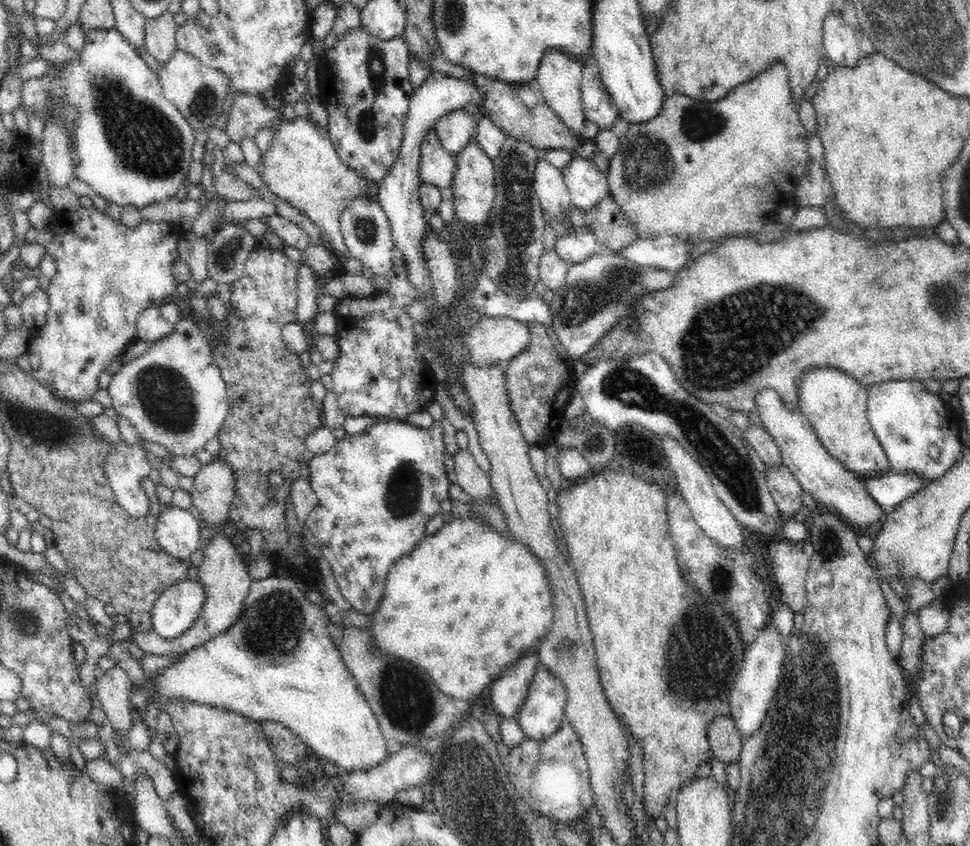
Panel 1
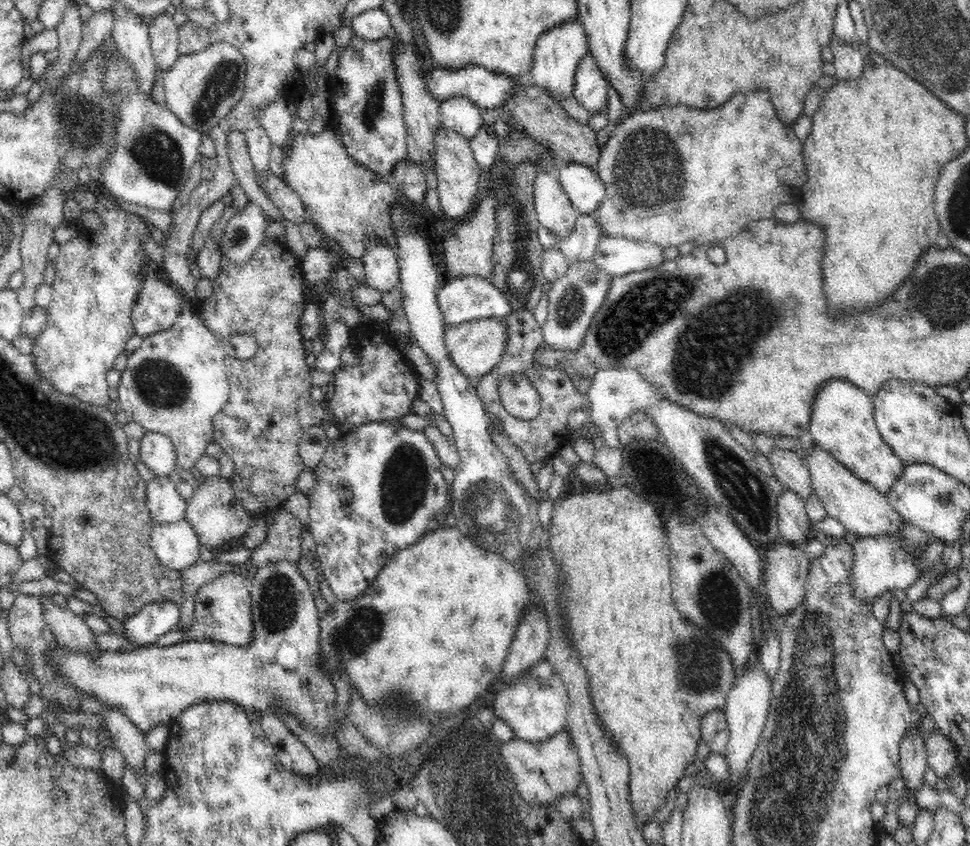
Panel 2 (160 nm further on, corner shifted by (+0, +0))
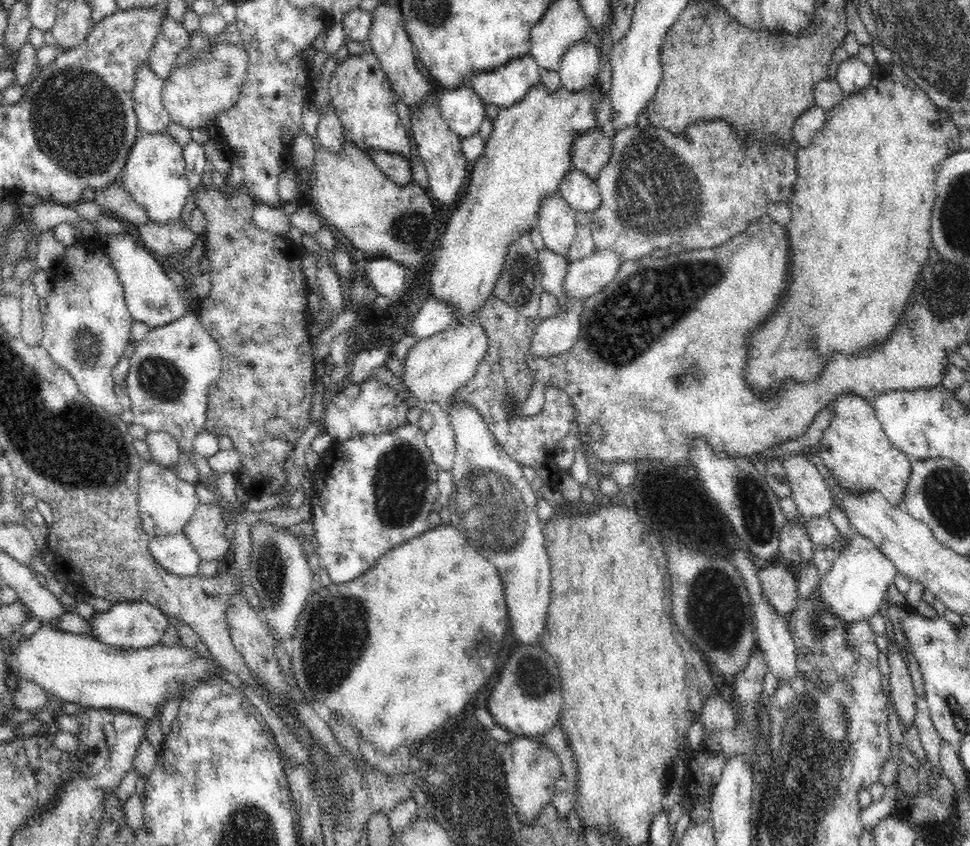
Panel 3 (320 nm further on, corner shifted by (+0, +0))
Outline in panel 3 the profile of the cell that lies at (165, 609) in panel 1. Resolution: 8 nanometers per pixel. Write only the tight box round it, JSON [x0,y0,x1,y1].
[89,601,168,648]

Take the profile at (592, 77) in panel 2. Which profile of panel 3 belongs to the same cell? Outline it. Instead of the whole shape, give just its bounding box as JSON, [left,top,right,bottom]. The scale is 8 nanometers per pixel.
[558,38,600,94]

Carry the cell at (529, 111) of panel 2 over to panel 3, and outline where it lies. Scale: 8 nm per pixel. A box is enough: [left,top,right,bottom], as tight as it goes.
[569,127,612,180]

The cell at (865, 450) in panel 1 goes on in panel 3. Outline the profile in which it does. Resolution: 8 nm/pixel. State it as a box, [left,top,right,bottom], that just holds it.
[818,393,911,506]

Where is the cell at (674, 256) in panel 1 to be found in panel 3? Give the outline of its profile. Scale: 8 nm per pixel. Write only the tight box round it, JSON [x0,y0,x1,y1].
[562,250,626,298]

